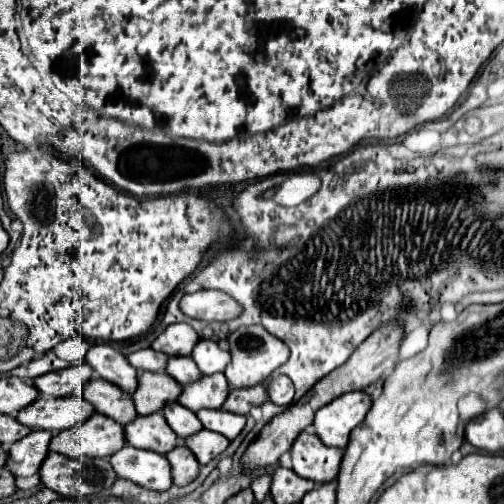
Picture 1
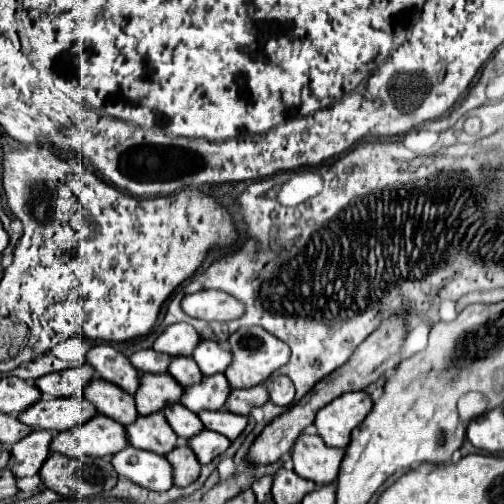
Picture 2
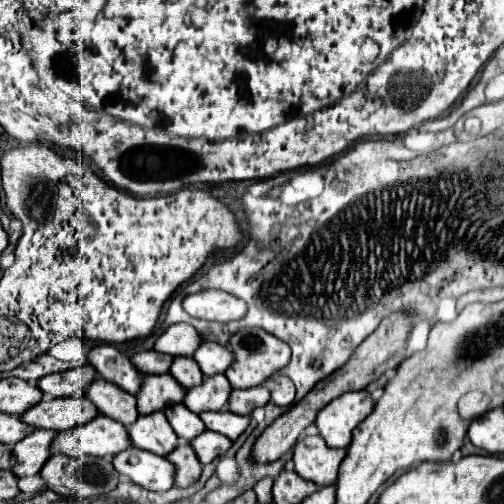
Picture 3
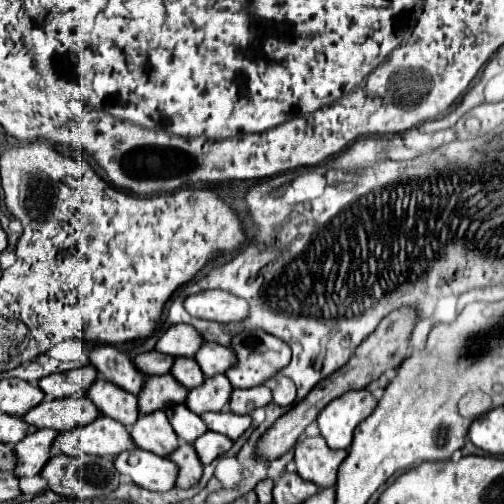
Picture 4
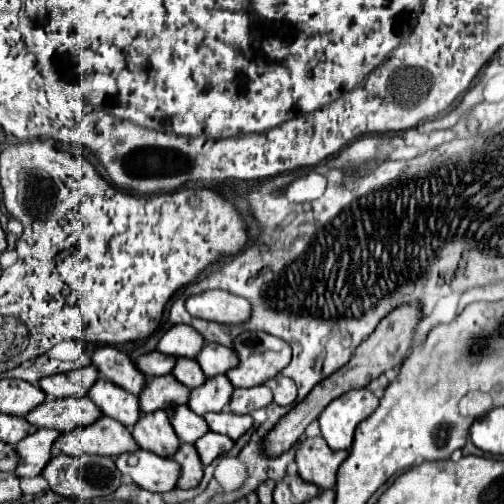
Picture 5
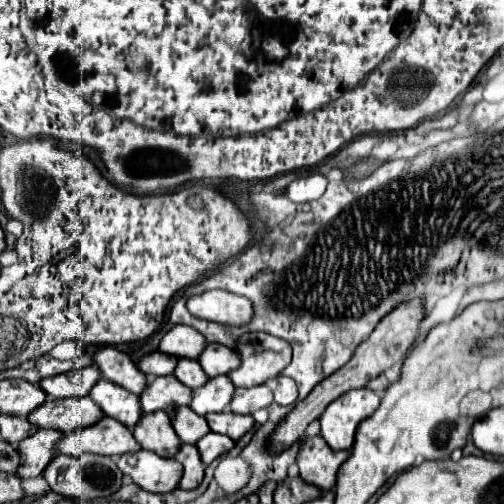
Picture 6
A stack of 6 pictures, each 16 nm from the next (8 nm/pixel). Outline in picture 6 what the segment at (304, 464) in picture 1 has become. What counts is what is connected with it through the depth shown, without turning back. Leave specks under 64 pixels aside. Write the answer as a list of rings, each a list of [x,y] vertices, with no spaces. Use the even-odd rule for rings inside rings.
[[[322,436],[306,438],[300,452],[298,452],[298,468],[300,476],[308,482],[318,486],[320,490],[332,490],[336,484],[338,468],[350,458],[348,450],[332,450]]]

